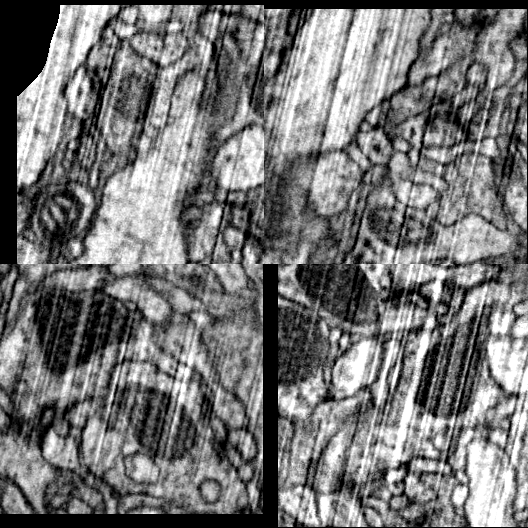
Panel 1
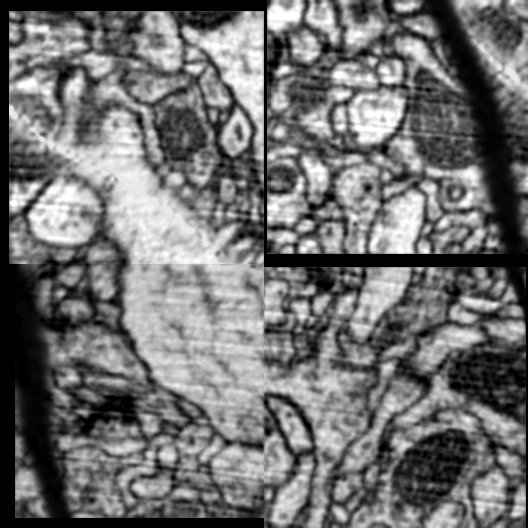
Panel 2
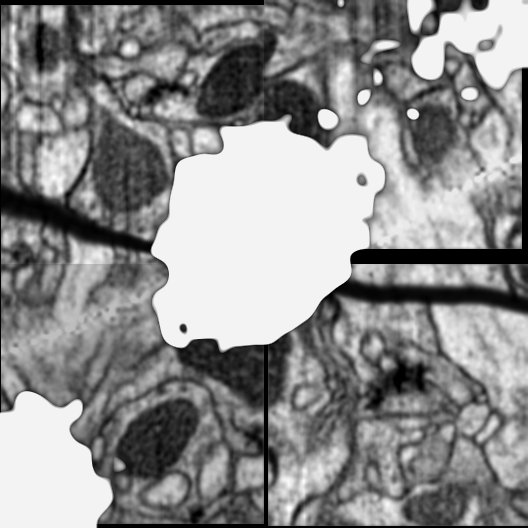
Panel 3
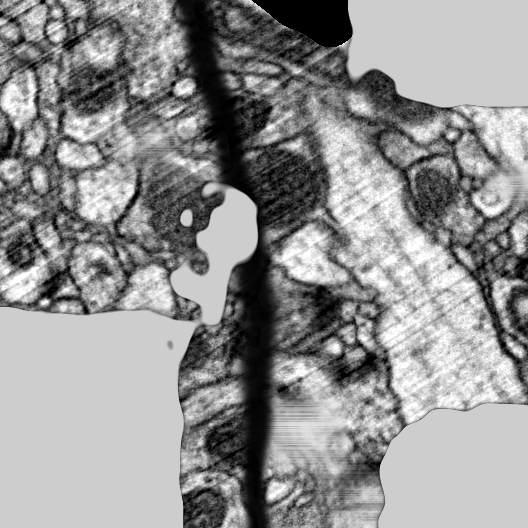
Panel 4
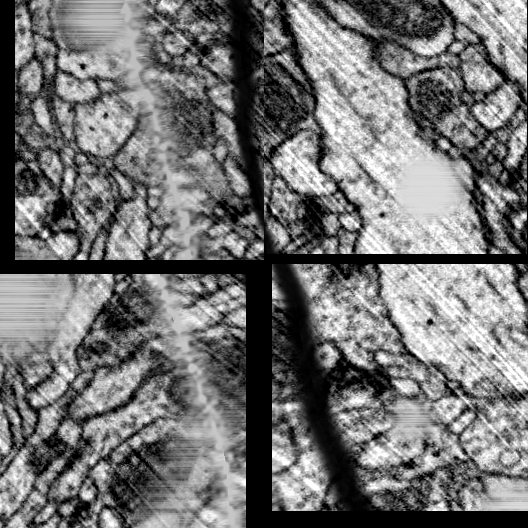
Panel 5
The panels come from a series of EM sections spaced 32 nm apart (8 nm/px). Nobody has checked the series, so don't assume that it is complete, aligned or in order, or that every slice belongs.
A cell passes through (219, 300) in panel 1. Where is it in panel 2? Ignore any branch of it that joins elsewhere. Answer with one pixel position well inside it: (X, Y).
(362, 355)

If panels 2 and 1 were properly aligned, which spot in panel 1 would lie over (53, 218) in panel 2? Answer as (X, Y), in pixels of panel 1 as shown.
(257, 162)

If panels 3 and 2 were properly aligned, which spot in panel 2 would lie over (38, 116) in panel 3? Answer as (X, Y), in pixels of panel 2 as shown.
(351, 72)

